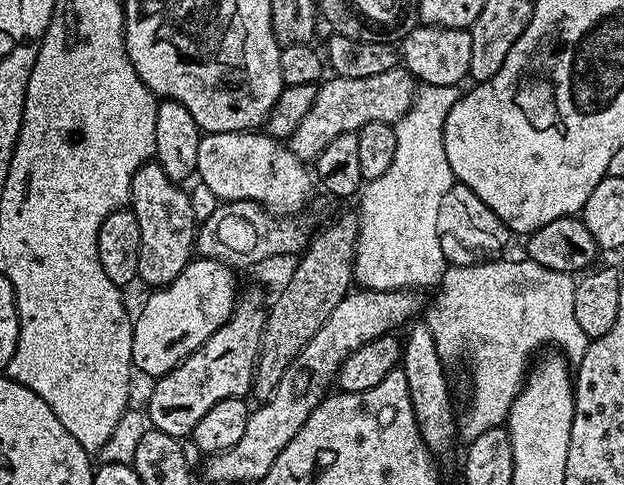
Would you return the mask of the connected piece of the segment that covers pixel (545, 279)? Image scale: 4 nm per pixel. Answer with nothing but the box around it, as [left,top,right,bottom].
[426,258,590,441]

